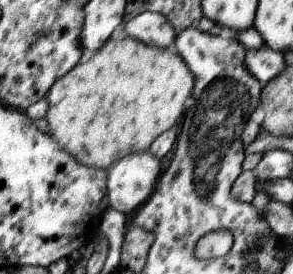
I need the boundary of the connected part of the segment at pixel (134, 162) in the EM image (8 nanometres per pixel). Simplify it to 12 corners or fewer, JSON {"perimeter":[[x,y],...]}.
{"perimeter":[[126,155],[108,167],[110,208],[128,220],[154,193],[161,163]]}

